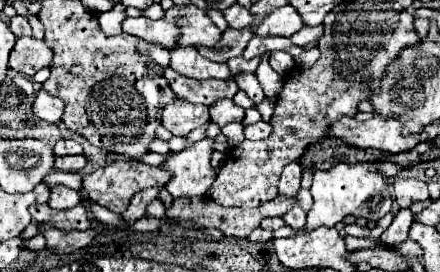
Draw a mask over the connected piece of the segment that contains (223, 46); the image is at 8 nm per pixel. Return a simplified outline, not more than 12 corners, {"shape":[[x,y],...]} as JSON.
{"shape":[[227,28],[217,46],[199,46],[199,54],[227,62],[241,56],[253,38],[251,28]]}

